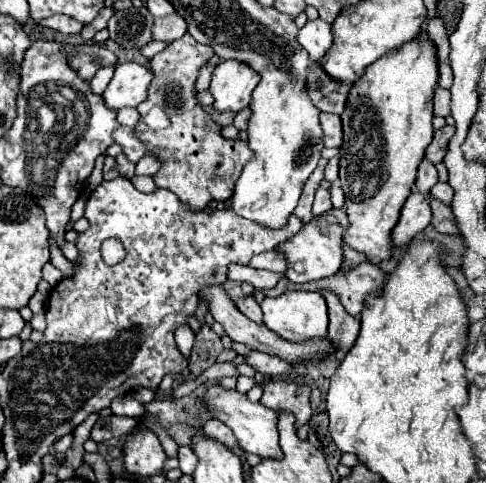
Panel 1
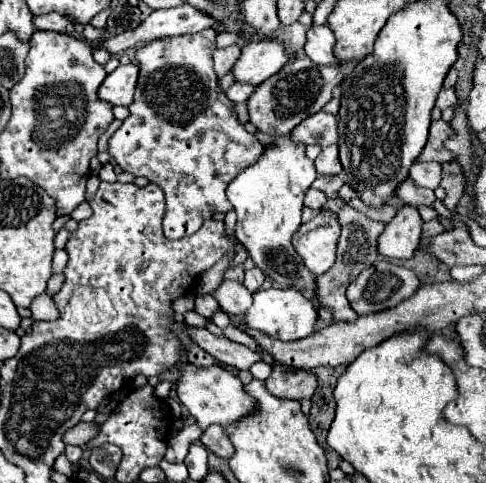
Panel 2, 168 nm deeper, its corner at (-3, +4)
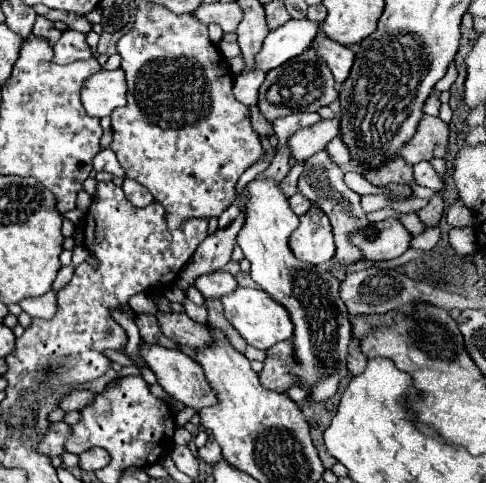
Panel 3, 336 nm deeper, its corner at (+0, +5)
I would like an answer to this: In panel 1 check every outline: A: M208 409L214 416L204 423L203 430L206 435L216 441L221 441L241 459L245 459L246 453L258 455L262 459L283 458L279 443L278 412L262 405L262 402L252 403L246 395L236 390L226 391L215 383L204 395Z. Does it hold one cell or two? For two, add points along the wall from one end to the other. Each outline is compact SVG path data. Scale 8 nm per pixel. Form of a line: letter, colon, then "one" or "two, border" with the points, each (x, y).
A: two, border (213, 417), (221, 420), (231, 430), (239, 446), (246, 452)

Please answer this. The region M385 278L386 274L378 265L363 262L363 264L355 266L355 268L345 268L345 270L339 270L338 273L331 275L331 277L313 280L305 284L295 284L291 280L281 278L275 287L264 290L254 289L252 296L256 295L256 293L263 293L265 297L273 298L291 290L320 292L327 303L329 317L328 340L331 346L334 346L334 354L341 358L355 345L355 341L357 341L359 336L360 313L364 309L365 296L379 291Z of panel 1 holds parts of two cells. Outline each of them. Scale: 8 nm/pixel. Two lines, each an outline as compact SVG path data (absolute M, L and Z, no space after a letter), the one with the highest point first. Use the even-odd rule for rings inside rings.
M363 262L355 268L345 268L331 277L313 280L305 284L295 284L291 280L281 278L275 287L264 290L254 289L252 296L256 293L263 293L265 297L273 298L291 290L313 292L325 290L335 293L339 297L339 301L349 315L360 318L361 310L364 309L365 296L379 291L385 278L386 274L378 265Z
M320 291L328 310L328 340L334 346L334 354L343 357L355 345L360 333L360 318L352 317L344 309L335 293Z

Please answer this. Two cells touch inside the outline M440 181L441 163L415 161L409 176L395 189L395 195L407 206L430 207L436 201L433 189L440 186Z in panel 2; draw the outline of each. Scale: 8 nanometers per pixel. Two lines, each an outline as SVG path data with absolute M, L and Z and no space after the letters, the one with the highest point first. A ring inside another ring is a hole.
M415 161L410 167L409 177L419 187L436 189L441 181L441 163Z
M409 176L395 189L395 195L407 206L427 205L430 207L436 201L434 190L419 187Z

